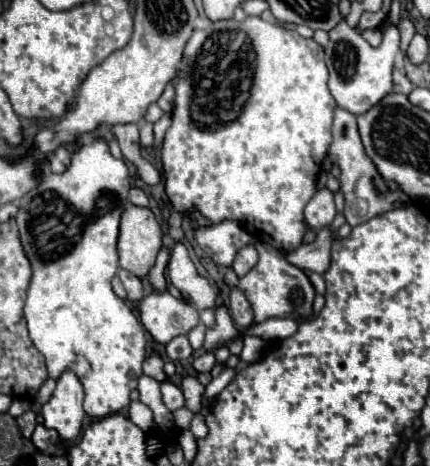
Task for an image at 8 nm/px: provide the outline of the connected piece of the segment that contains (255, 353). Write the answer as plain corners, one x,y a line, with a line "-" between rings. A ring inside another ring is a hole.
243,337
243,351
239,355
241,361
253,363
259,361
259,353
265,349
265,341
259,337

